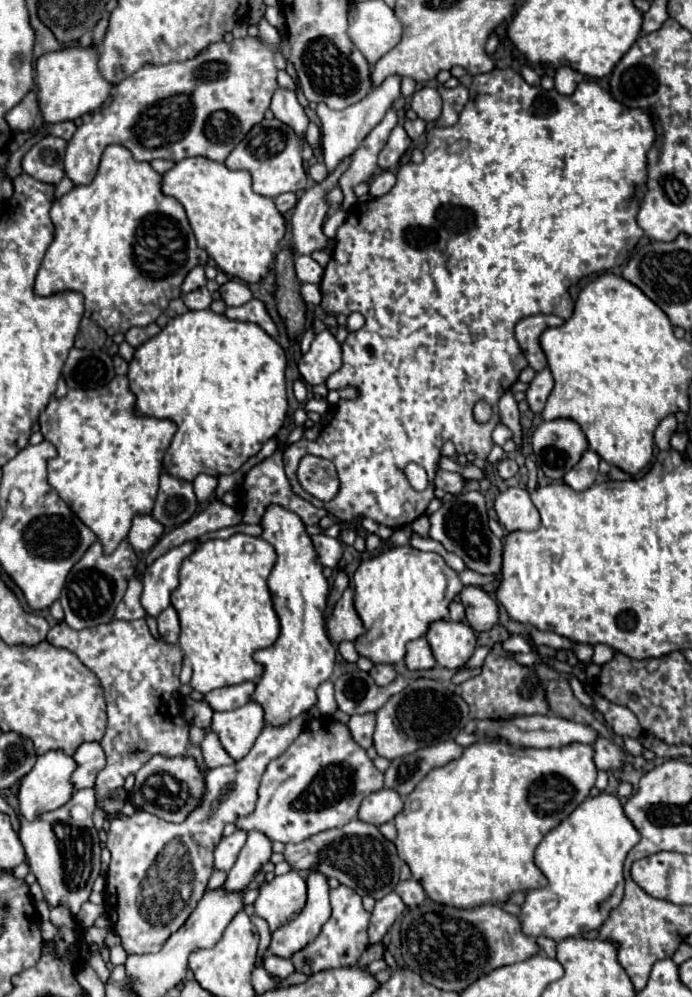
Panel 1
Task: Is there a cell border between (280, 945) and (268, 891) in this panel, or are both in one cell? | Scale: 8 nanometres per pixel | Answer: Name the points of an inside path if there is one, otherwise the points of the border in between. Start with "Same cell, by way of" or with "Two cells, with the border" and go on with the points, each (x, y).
Two cells, with the border (272, 932), (293, 920), (305, 907), (308, 897), (306, 877)

